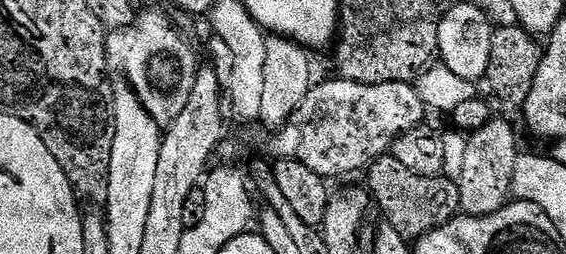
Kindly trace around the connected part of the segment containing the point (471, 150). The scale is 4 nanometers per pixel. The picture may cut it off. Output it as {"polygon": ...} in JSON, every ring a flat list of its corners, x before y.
{"polygon":[[499,116,494,117,482,130,468,135,467,160,459,183,461,210,466,215,482,218,509,205,518,153,517,134,513,131,512,124,504,122]]}

